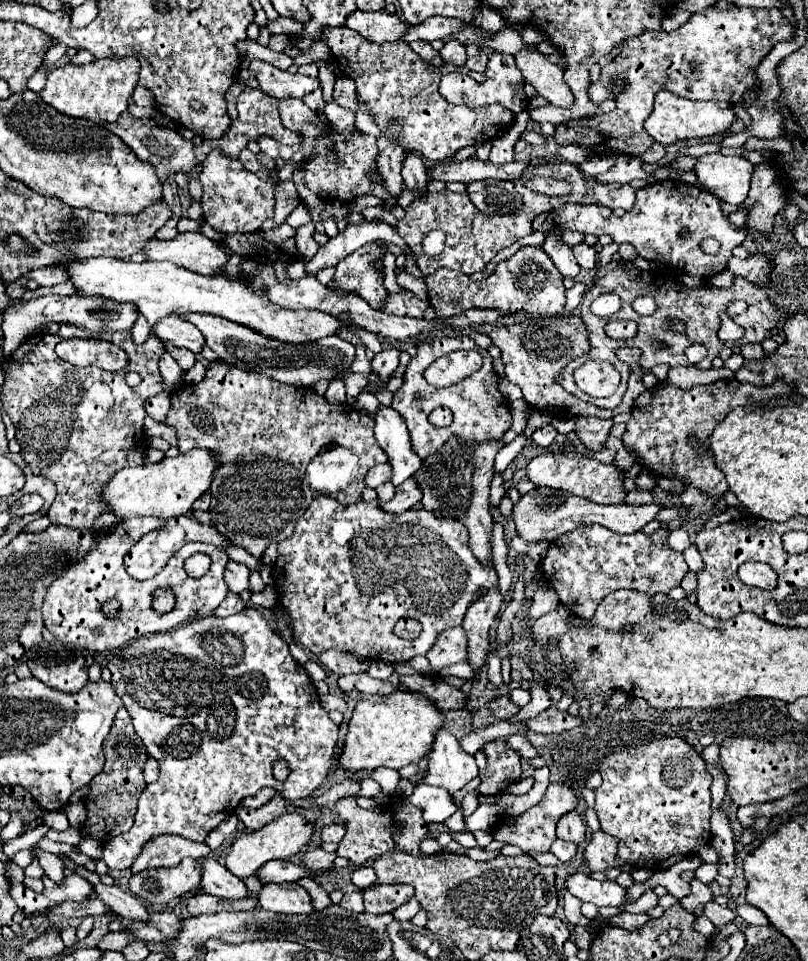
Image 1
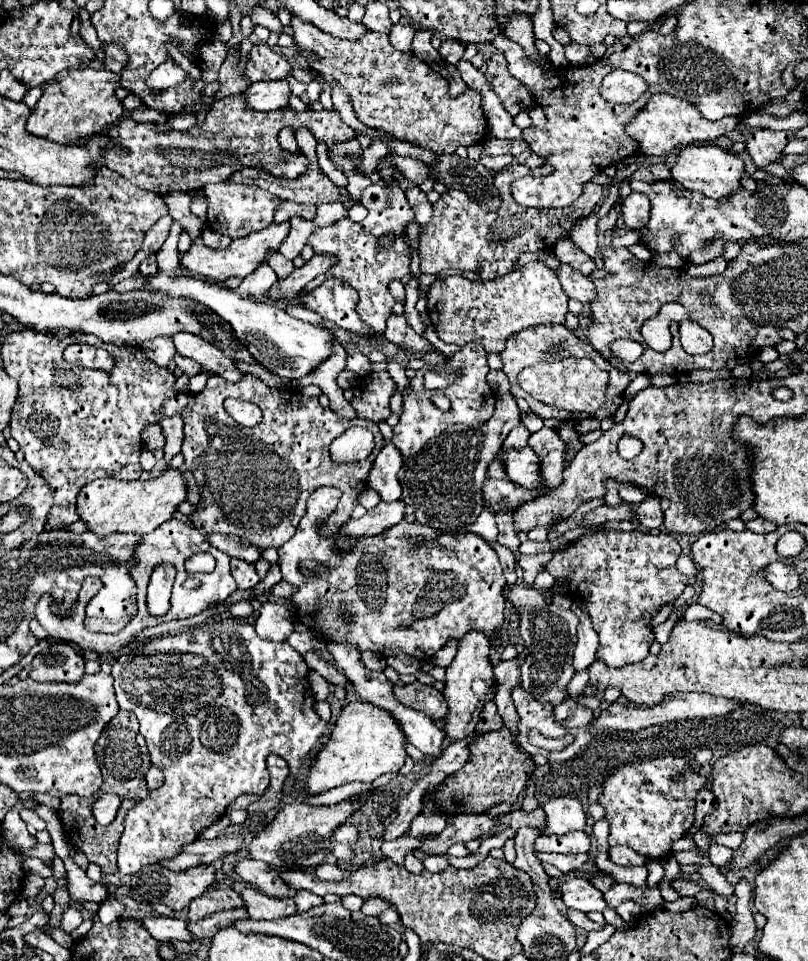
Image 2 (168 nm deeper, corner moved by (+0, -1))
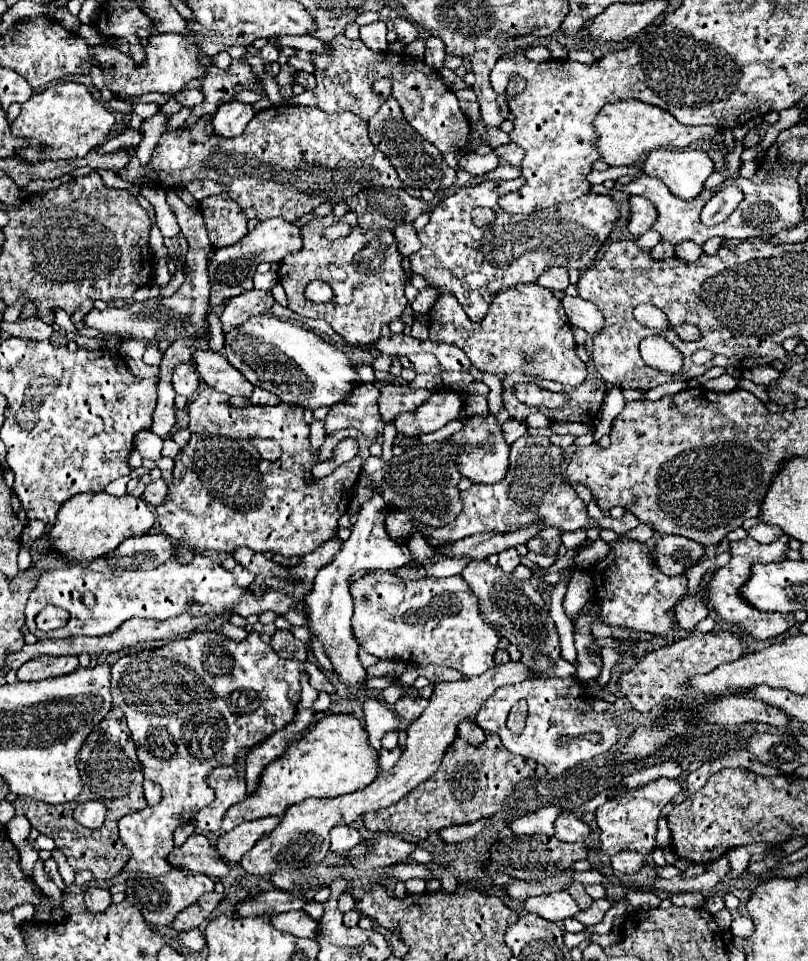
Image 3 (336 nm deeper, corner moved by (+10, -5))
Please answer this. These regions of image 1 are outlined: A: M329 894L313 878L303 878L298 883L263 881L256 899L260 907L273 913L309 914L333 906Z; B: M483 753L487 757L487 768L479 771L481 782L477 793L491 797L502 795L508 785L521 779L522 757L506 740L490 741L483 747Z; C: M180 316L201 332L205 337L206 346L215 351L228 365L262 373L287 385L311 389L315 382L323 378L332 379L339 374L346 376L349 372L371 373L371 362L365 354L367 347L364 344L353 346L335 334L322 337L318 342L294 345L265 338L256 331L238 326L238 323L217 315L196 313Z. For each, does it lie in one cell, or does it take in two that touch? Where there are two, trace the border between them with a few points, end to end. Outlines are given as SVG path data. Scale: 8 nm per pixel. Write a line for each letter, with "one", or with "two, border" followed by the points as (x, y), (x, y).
A: two, border (297, 884), (308, 894), (311, 899), (310, 904), (314, 909)
B: one
C: two, border (354, 346), (354, 358), (348, 367), (349, 371)

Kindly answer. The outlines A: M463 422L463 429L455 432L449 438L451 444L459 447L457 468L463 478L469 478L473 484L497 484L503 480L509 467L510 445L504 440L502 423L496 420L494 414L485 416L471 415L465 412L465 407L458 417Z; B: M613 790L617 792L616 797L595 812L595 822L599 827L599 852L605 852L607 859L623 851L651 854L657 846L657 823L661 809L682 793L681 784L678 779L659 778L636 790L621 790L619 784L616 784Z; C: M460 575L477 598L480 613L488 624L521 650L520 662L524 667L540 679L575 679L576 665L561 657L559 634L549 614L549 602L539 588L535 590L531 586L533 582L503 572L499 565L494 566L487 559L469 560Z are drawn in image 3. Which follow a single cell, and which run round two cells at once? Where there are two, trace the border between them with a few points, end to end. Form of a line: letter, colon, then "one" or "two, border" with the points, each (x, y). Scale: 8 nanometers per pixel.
A: one
B: one
C: one

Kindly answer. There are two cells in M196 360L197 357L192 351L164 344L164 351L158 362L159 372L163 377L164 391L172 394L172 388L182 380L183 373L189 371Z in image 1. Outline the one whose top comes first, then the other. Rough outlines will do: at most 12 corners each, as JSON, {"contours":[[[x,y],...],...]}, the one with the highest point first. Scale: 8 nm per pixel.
{"contours":[[[170,344],[164,350],[172,355],[181,372],[187,372],[197,357],[192,351]],[[164,350],[158,362],[163,377],[164,391],[183,378],[178,363]]]}

